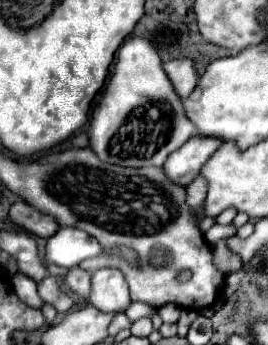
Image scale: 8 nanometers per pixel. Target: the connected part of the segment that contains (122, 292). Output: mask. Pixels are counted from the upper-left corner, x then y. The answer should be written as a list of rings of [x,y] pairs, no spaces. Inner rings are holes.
[[[99,269],[91,279],[89,301],[105,313],[121,313],[127,309],[129,291],[127,281],[119,269]]]

